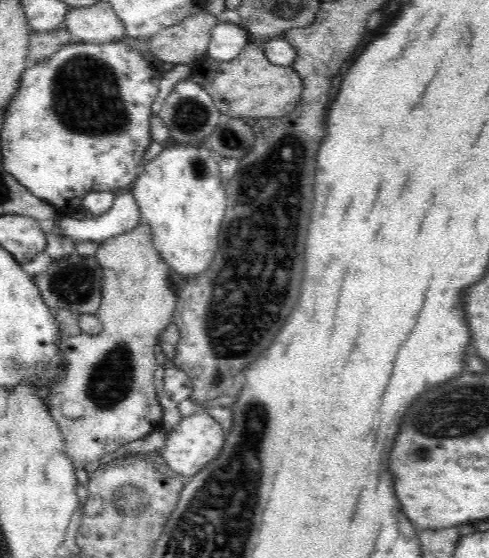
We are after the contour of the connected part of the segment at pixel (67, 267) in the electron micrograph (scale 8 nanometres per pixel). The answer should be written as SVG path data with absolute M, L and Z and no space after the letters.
M77 252L72 253L62 261L51 261L48 269L44 269L44 273L32 275L31 279L38 287L42 300L54 311L64 307L64 309L83 314L94 313L99 308L103 273L94 255L85 258Z

